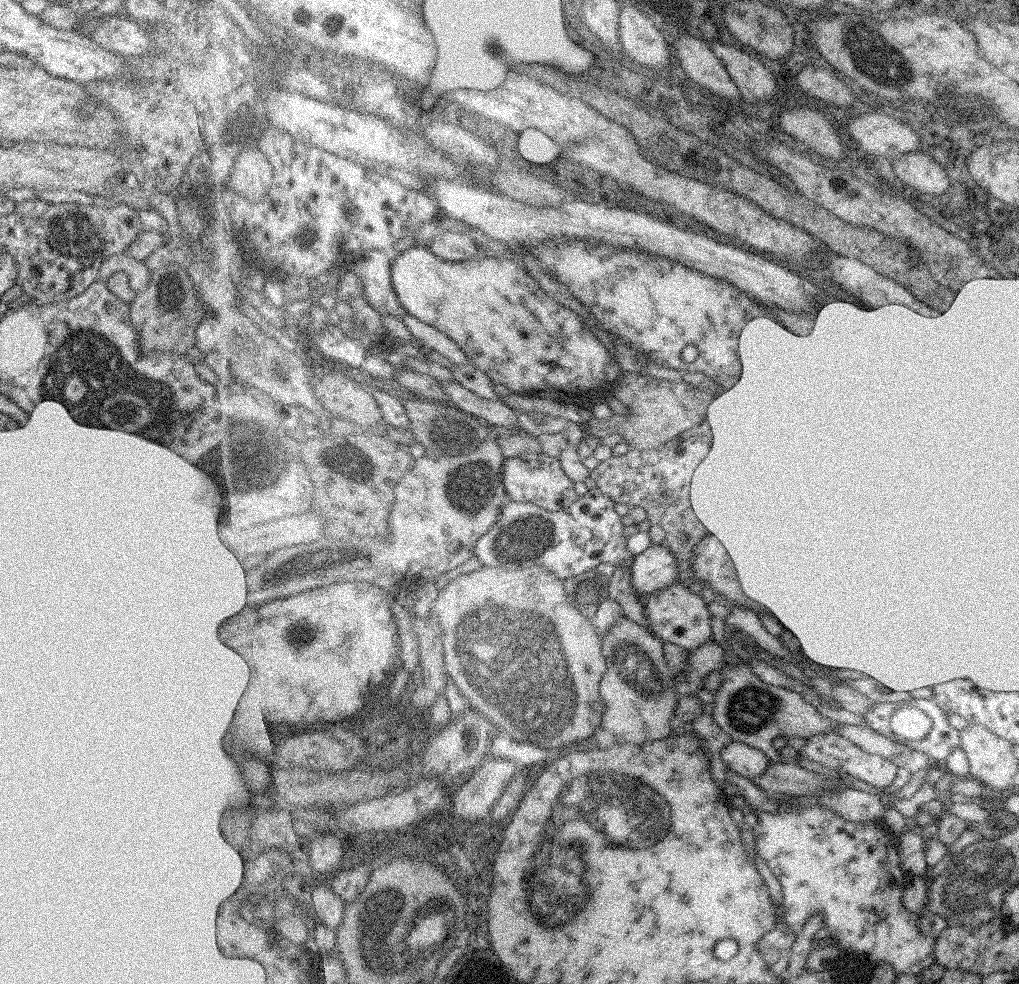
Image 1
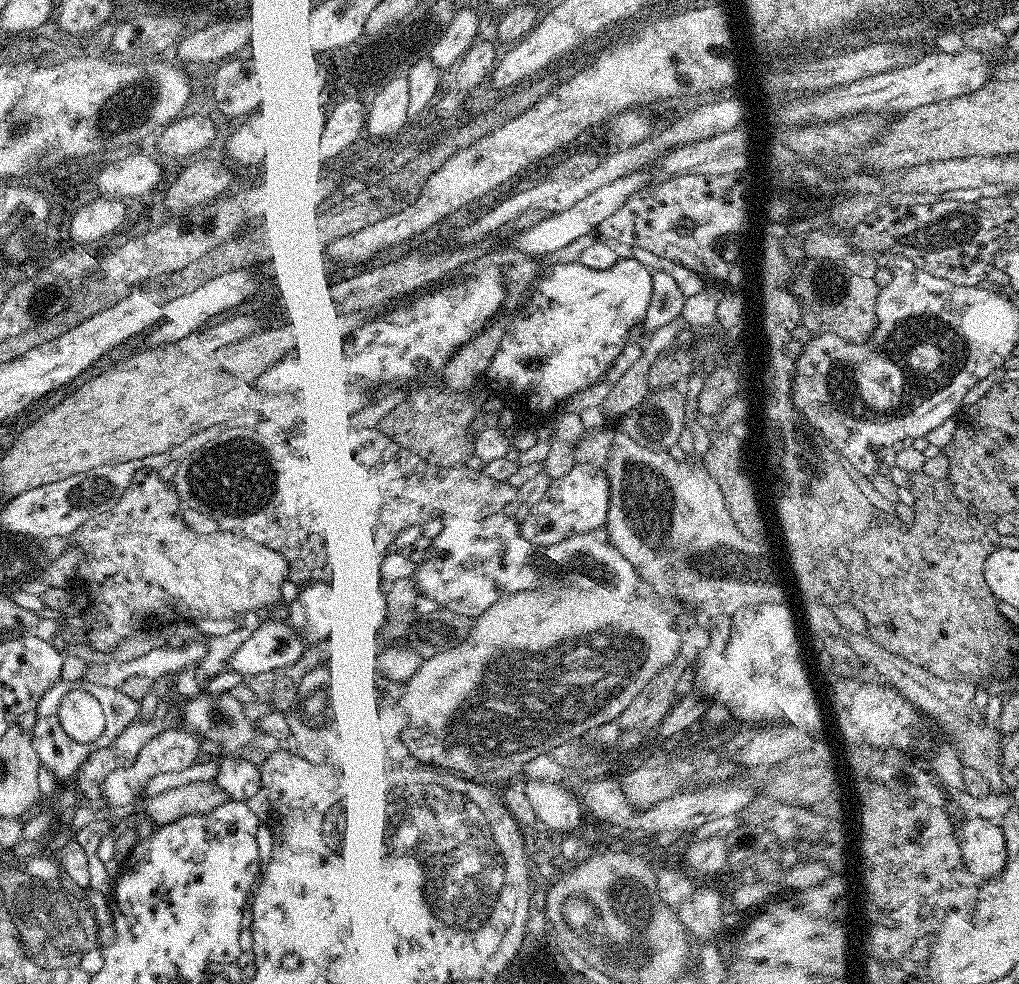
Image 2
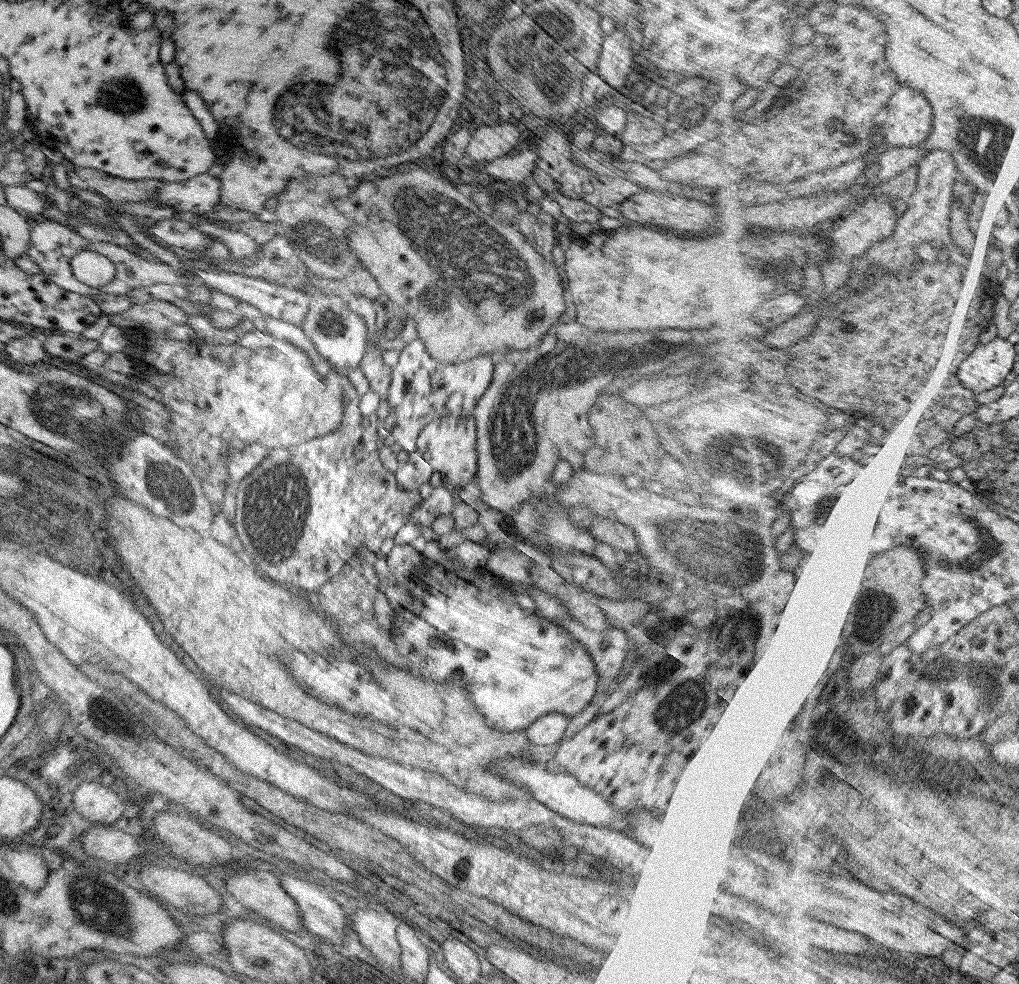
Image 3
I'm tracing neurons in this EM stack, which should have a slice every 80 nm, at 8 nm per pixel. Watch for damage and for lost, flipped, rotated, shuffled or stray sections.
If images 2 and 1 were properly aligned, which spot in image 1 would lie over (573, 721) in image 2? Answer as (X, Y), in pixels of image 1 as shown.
(483, 694)

